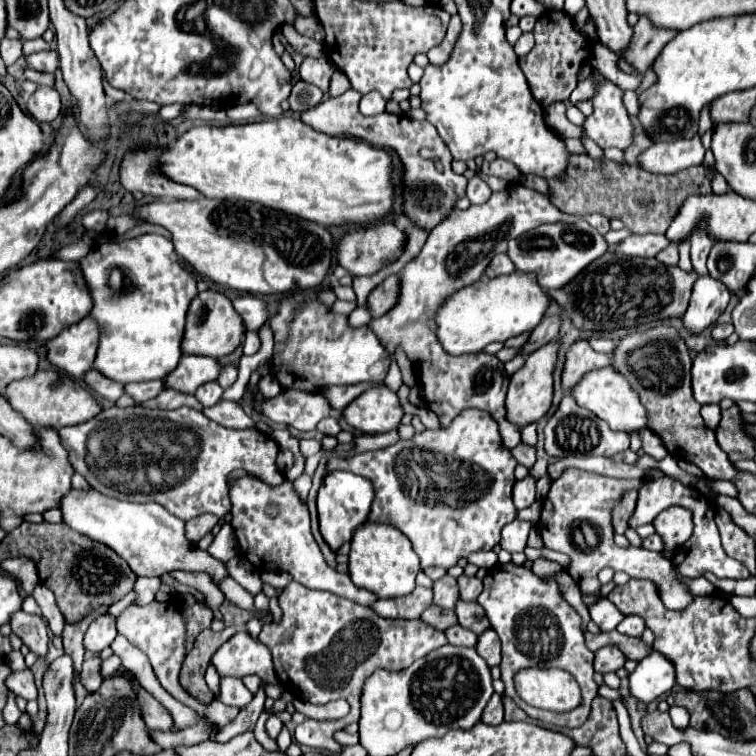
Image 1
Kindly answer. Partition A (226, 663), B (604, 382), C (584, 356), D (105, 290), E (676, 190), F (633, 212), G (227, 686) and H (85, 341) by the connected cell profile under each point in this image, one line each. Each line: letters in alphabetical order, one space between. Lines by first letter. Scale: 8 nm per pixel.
A
B
C
D
E F
G
H

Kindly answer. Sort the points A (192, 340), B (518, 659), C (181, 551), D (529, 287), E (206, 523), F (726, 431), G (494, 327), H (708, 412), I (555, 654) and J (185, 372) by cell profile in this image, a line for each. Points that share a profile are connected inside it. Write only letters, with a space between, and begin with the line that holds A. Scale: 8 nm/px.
A
B I
C
D G
E
F
H
J

